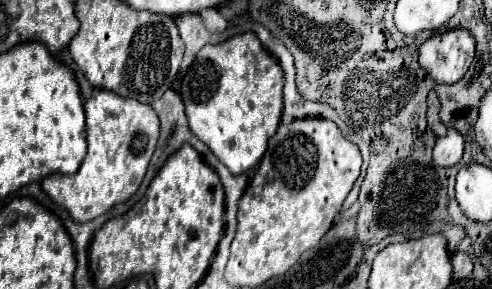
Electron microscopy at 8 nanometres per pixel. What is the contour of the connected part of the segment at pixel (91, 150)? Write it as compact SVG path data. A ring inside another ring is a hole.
M108 90L96 92L86 104L86 142L88 152L72 176L50 174L42 180L42 190L60 206L64 206L76 222L92 220L114 204L126 202L140 186L148 162L158 142L158 116L150 104L118 96Z

